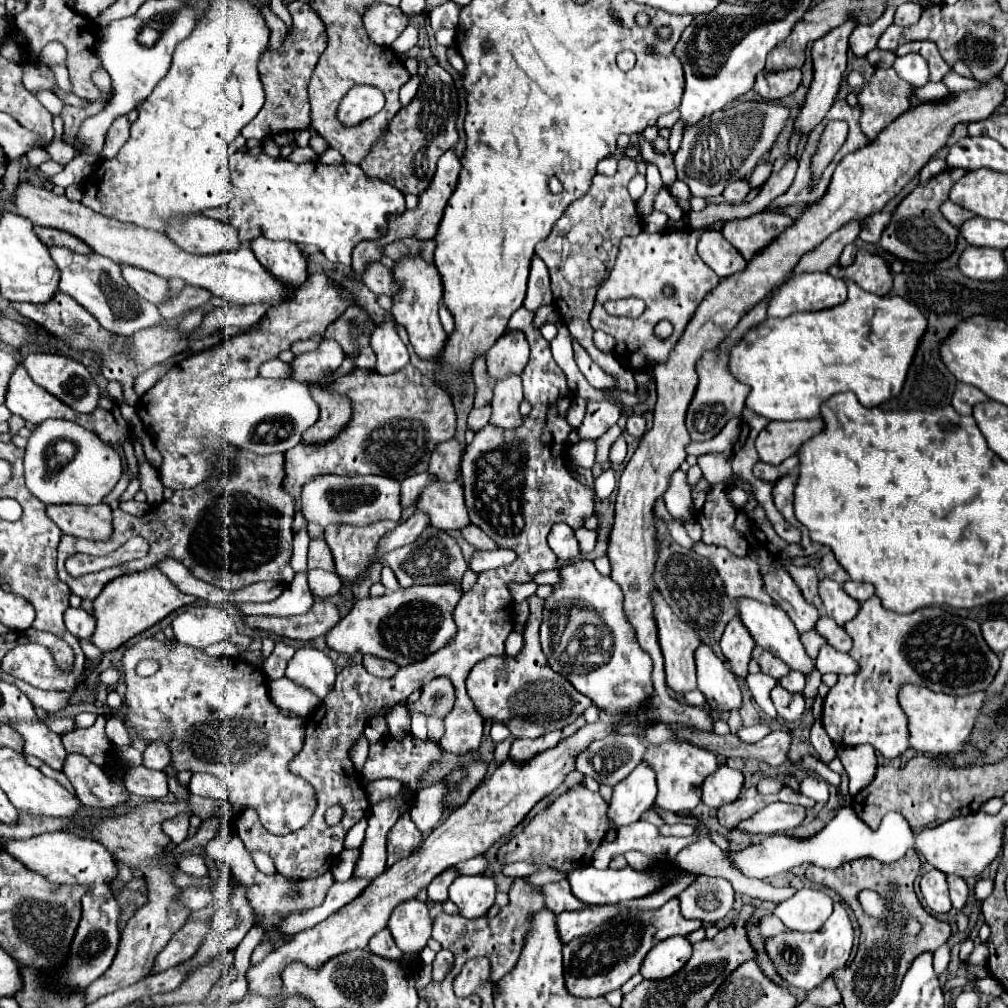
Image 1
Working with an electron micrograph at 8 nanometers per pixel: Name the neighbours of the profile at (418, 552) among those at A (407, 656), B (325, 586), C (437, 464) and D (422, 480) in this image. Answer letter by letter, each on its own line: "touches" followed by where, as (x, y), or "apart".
A: touches (430, 583)
B: apart
C: apart
D: apart

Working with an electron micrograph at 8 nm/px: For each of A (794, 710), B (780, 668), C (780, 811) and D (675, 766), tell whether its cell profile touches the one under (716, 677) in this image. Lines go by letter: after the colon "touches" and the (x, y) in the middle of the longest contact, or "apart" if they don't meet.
A: apart
B: apart
C: apart
D: apart

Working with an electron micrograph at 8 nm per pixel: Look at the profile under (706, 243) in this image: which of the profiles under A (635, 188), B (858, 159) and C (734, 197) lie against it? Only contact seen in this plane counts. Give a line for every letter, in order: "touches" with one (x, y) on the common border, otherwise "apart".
A: apart
B: touches (735, 273)
C: apart

